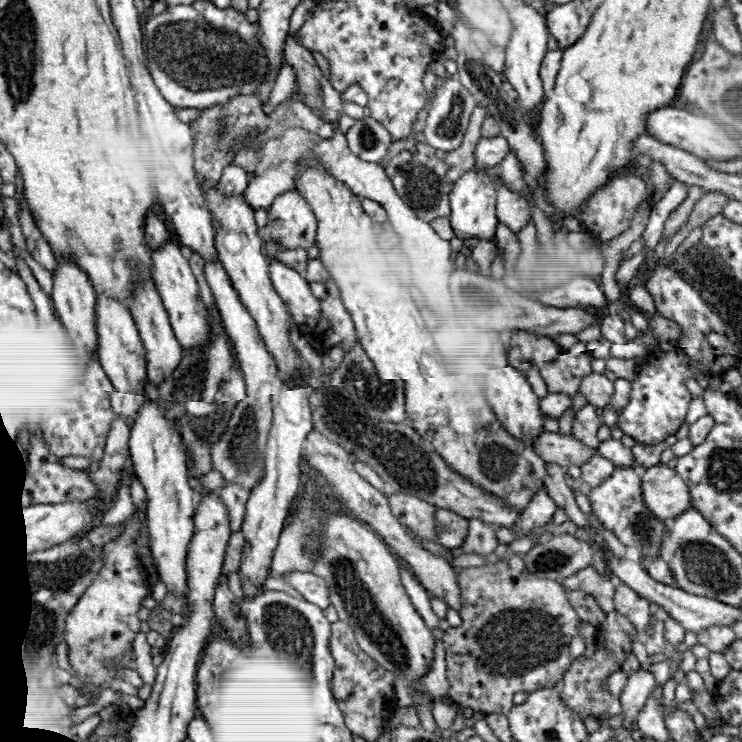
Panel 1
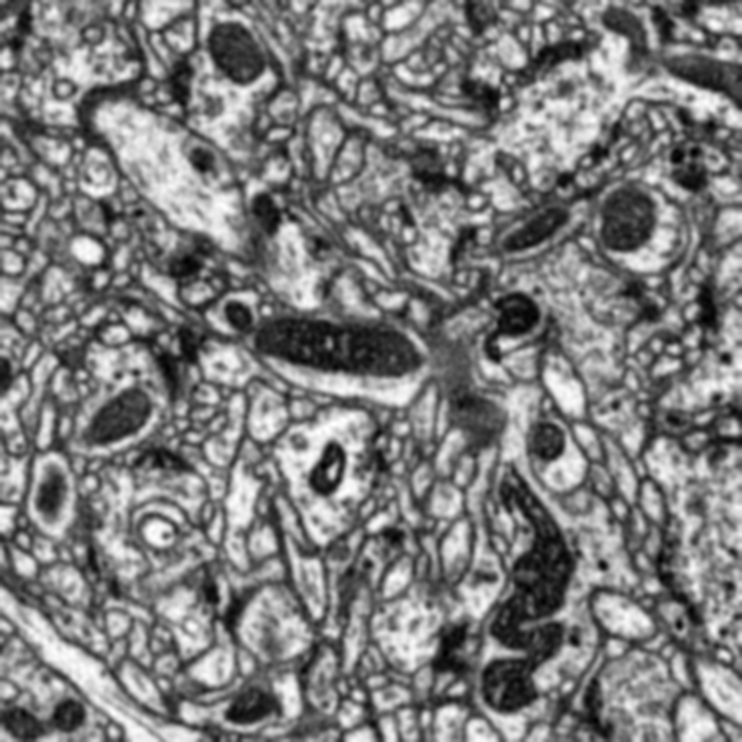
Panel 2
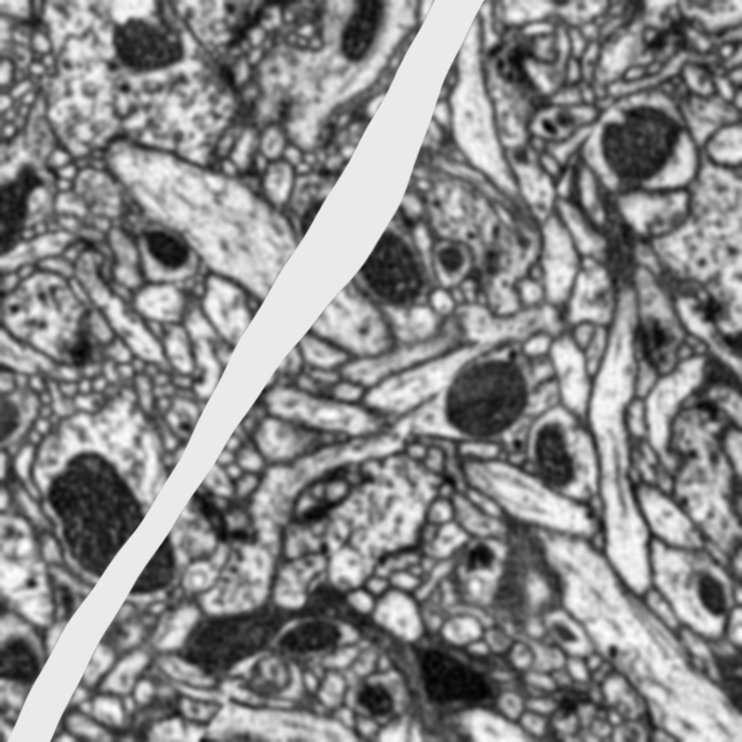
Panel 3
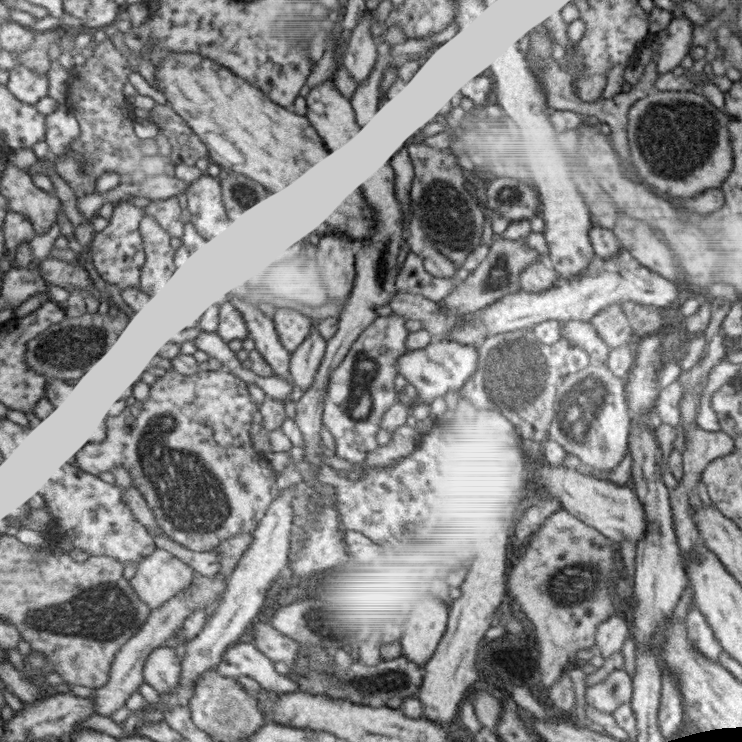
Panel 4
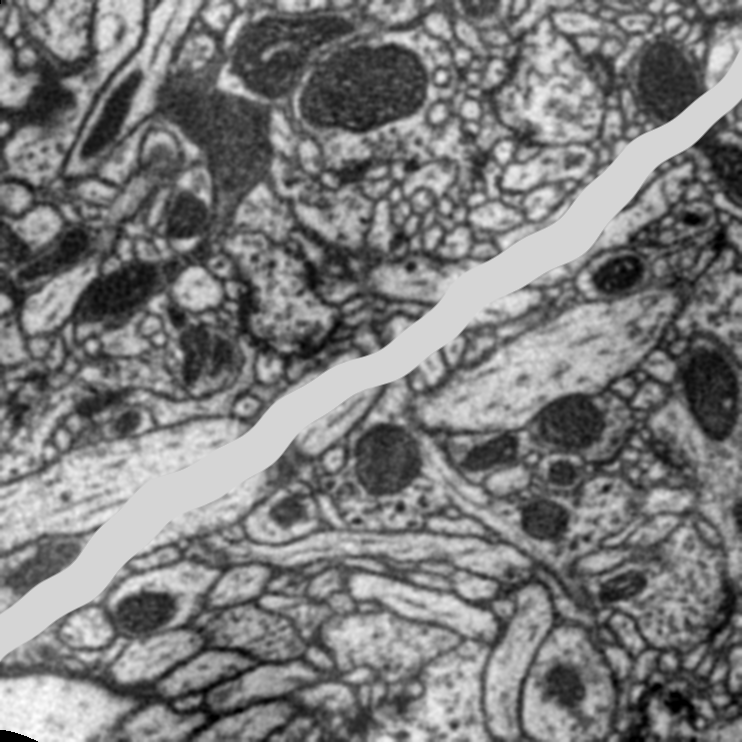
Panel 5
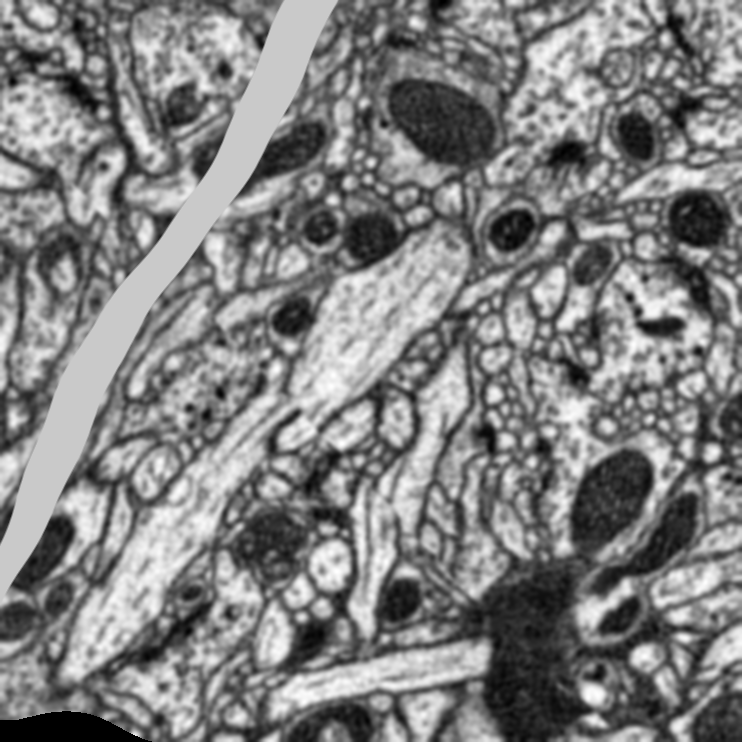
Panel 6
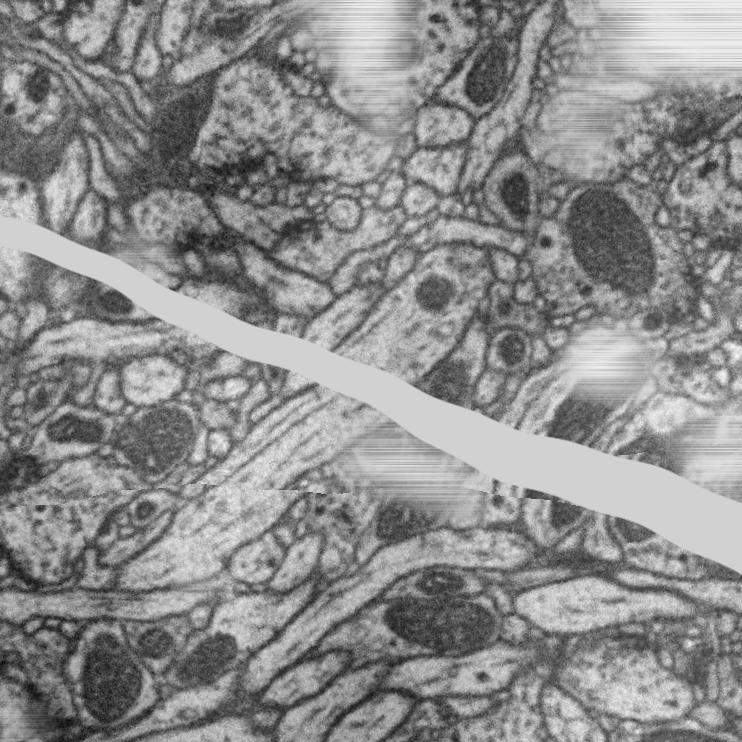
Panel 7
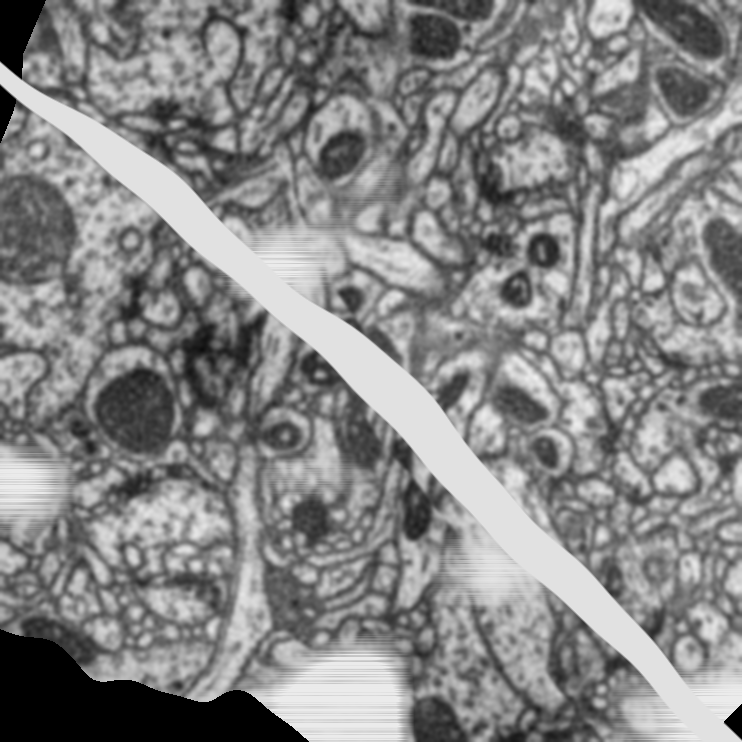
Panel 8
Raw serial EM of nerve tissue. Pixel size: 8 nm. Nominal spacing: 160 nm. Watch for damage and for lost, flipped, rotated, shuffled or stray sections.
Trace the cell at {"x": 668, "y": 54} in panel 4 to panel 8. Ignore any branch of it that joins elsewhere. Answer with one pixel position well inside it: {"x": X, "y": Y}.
{"x": 91, "y": 493}

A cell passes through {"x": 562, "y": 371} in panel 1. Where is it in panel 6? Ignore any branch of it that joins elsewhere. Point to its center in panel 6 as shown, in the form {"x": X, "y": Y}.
{"x": 473, "y": 437}

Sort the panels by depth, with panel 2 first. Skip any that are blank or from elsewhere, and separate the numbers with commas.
2, 8, 4, 3, 5, 6, 7, 1

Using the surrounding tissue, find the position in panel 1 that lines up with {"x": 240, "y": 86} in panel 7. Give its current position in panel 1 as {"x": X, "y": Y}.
{"x": 722, "y": 319}

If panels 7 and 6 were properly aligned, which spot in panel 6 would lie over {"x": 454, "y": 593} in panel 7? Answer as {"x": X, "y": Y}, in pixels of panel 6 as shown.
{"x": 92, "y": 264}

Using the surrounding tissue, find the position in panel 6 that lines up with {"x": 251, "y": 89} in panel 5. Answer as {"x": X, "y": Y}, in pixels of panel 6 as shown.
{"x": 570, "y": 613}

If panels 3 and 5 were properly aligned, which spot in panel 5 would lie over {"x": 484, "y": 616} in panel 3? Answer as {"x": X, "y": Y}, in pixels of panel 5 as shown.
{"x": 148, "y": 362}

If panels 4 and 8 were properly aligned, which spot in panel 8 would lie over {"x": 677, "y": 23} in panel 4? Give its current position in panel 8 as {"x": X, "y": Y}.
{"x": 76, "y": 511}

